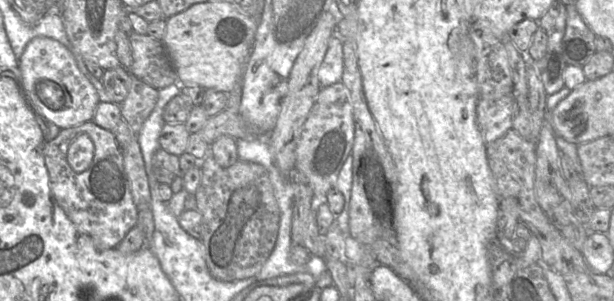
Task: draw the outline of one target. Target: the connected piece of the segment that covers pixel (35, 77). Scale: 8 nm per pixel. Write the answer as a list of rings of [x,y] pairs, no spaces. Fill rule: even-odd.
[[[44,36],[33,38],[19,59],[19,69],[27,94],[48,121],[60,129],[92,121],[100,102],[98,93],[78,68],[73,53],[59,41]]]

